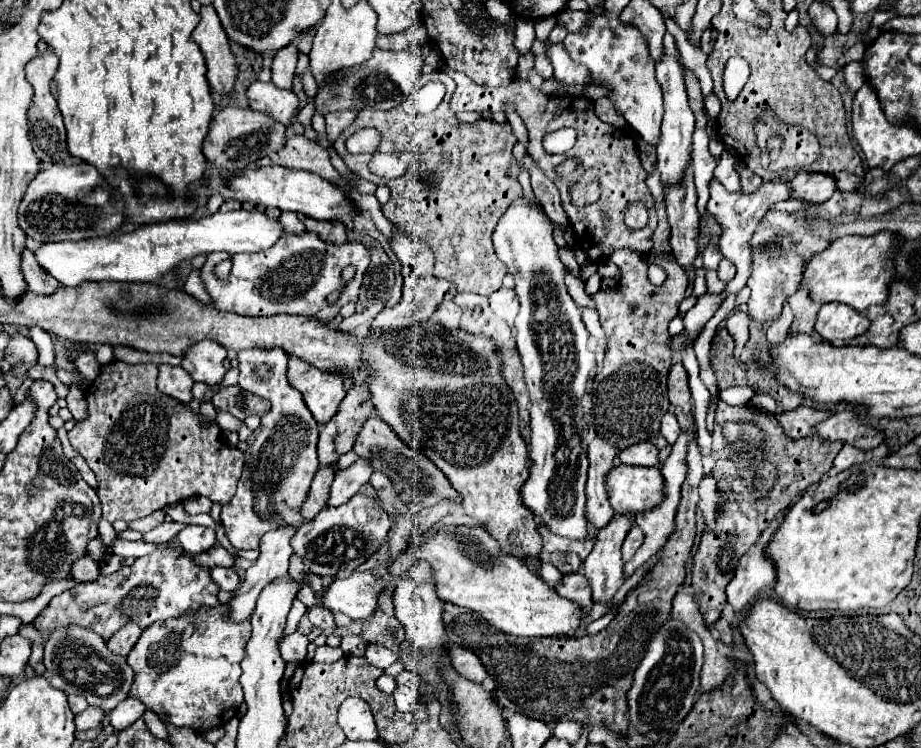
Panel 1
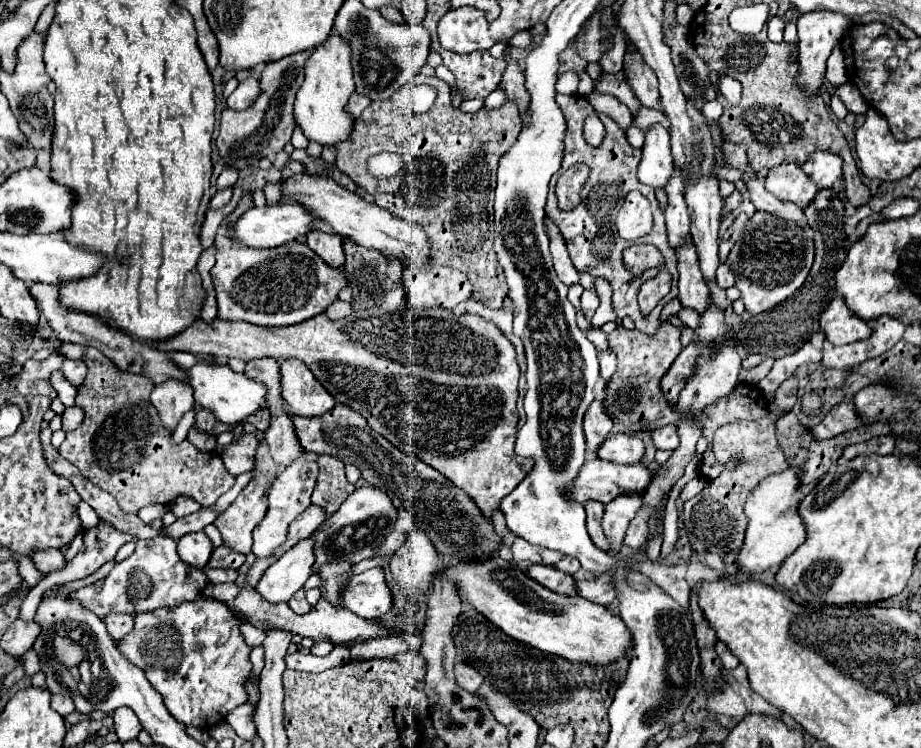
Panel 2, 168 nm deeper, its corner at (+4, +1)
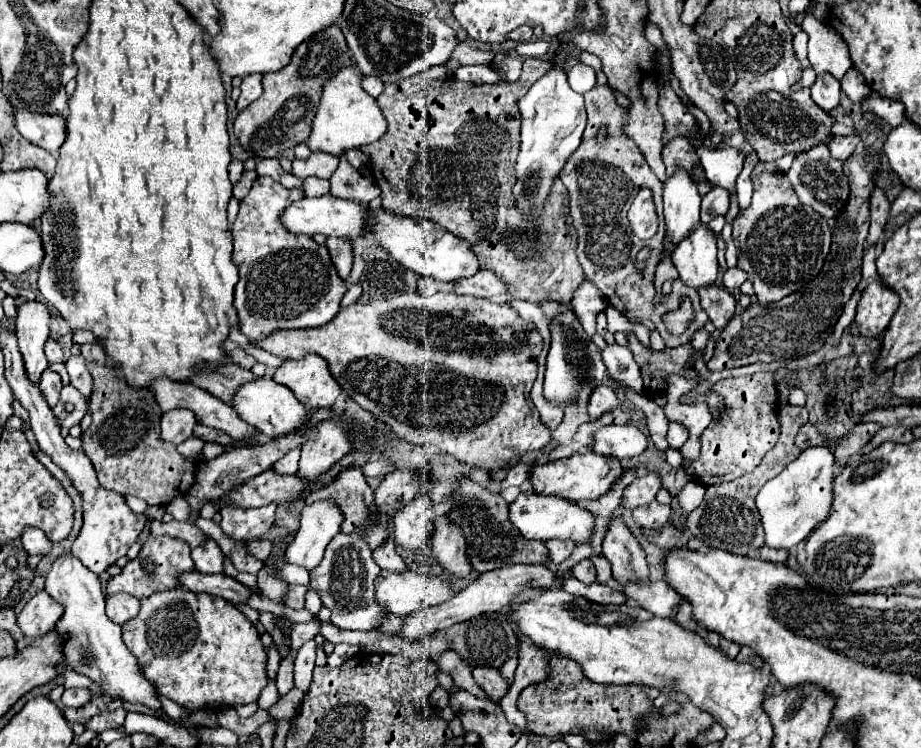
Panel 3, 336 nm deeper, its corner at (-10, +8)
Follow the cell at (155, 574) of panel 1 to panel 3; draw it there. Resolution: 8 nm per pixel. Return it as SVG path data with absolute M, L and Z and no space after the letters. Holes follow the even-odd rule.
M149 537L141 549L141 553L137 555L137 559L129 561L123 571L115 577L111 577L111 581L107 583L107 595L115 595L115 593L131 593L133 597L137 599L143 599L143 597L149 597L157 591L167 591L167 589L173 589L179 585L177 577L183 573L183 571L189 571L193 569L193 563L191 563L191 549L185 545L185 543L179 543L177 539L171 539L171 537Z

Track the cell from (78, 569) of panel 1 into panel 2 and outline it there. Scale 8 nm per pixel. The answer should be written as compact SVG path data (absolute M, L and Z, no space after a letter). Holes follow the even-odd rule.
M61 550L37 552L37 554L33 554L33 562L45 574L55 572L55 570L63 570L67 566L67 558L65 558L65 554Z

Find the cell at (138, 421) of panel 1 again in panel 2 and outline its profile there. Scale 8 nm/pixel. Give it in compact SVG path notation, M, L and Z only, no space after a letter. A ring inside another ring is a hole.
M93 348L85 350L85 364L89 372L83 386L79 386L79 394L75 400L75 404L83 408L85 420L77 430L67 432L67 438L59 446L59 452L71 464L75 464L87 480L115 496L123 512L137 514L149 504L169 504L171 498L177 496L191 496L201 506L211 506L235 484L235 476L227 472L219 454L201 452L189 440L183 440L181 444L173 442L173 434L161 424L157 408L149 400L149 394L153 390L151 378L145 378L145 374L133 374L129 370L117 368L113 360L105 358L99 350Z

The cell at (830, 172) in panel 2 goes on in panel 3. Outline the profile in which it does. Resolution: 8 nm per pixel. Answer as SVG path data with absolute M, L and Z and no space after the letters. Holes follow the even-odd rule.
M857 133L853 135L847 135L847 137L841 137L841 135L835 135L833 141L829 143L829 151L831 155L835 155L835 159L841 159L845 161L857 147L857 143L861 141L861 137Z

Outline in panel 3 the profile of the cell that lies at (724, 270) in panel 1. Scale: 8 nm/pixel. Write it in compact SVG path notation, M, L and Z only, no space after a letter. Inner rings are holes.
M739 267L727 269L725 275L723 275L723 287L725 287L725 289L739 289L745 279L747 279L747 273L741 271Z

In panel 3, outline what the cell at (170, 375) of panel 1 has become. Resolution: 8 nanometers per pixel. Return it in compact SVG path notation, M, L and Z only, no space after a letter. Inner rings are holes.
M183 409L169 411L167 415L161 417L161 439L173 445L179 445L191 437L195 425L197 425L197 419L193 411L183 411Z

